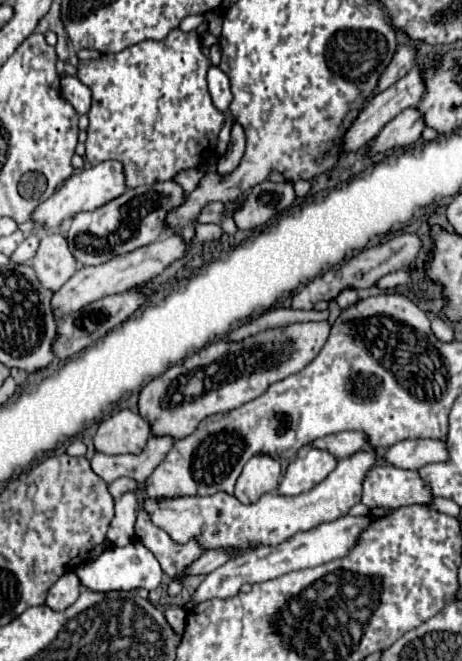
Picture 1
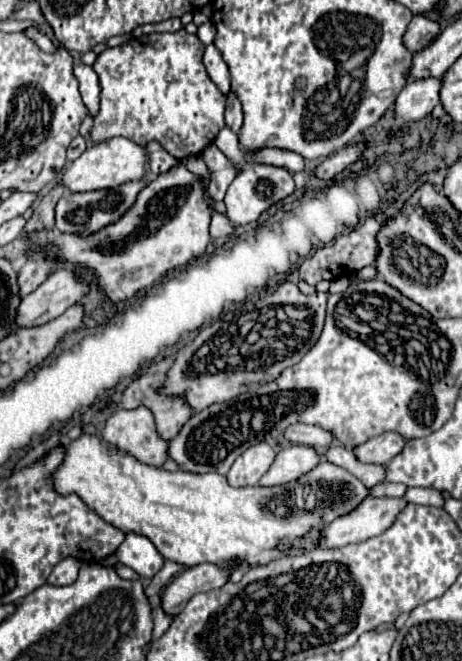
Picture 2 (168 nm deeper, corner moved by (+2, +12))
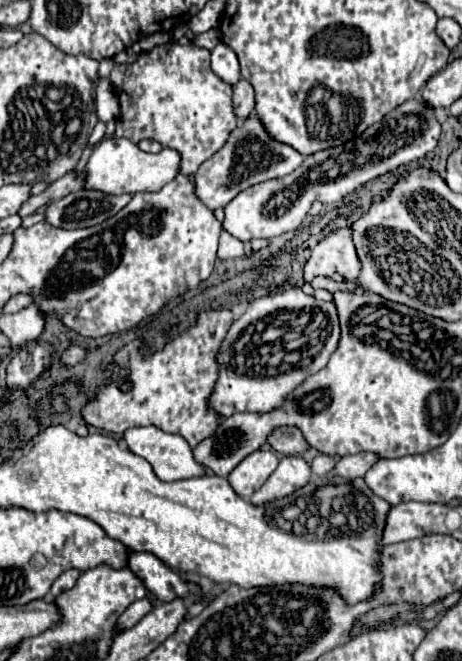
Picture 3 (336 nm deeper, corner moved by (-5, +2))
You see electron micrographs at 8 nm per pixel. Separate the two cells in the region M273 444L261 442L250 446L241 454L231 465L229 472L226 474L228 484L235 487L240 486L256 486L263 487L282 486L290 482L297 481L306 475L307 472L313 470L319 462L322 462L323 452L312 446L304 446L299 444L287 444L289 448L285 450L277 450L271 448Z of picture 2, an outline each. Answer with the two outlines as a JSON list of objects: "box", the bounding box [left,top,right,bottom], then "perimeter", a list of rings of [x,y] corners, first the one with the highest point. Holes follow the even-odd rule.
[{"box":[226,442,277,487],"perimeter":[[[261,442],[247,448],[243,454],[235,459],[229,472],[227,472],[226,478],[228,484],[235,487],[258,485],[259,480],[269,471],[269,468],[271,468],[275,461],[277,448],[273,450],[273,448],[271,448],[272,446],[273,444],[271,443]]]},{"box":[258,444,323,487],"perimeter":[[[287,444],[289,448],[277,450],[275,461],[262,476],[258,485],[263,487],[282,486],[297,481],[322,462],[323,452],[312,446]]]}]

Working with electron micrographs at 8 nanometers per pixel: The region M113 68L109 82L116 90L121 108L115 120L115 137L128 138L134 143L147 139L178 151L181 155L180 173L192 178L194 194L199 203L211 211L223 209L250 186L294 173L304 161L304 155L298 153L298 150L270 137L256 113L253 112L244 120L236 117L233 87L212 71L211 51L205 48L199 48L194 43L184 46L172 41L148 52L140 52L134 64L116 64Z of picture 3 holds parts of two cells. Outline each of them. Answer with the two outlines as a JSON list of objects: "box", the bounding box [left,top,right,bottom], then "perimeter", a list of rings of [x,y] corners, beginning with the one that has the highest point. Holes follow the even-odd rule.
[{"box":[109,41,239,177],"perimeter":[[[176,41],[156,46],[142,53],[134,64],[116,64],[109,75],[109,82],[116,90],[121,113],[115,120],[115,137],[128,138],[134,143],[150,140],[173,148],[181,155],[180,173],[192,177],[202,162],[216,154],[236,128],[239,118],[234,113],[233,87],[217,76],[211,68],[211,51],[194,43],[182,45]]]},{"box":[192,112,304,211],"perimeter":[[[253,112],[249,118],[237,121],[236,128],[230,132],[226,144],[208,158],[192,175],[194,194],[199,203],[211,211],[224,208],[242,190],[264,183],[266,180],[282,178],[294,173],[304,161],[304,155],[290,145],[275,141],[270,137],[260,117]]]}]

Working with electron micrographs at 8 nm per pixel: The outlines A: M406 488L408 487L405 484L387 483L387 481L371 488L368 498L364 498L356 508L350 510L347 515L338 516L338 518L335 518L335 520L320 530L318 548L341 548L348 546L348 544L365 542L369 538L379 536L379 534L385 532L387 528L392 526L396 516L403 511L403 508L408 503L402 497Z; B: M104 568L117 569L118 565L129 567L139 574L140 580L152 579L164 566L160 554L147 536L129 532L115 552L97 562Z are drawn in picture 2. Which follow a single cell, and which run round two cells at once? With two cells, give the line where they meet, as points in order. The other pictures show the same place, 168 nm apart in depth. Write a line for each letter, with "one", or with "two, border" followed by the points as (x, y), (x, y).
A: two, border (368, 497), (385, 496), (402, 497)
B: one

